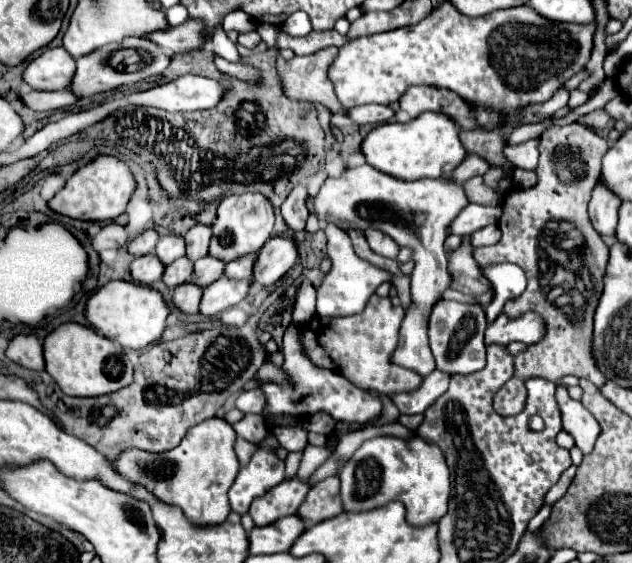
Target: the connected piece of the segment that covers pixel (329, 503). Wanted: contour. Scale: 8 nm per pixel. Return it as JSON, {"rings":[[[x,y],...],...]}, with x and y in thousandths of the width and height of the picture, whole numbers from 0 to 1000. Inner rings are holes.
{"rings":[[[521,845],[492,867],[492,874],[486,877],[486,888],[476,895],[470,917],[486,934],[492,934],[492,931],[521,924],[540,909],[543,909],[543,902],[540,902],[540,885],[536,885],[536,849]]]}

